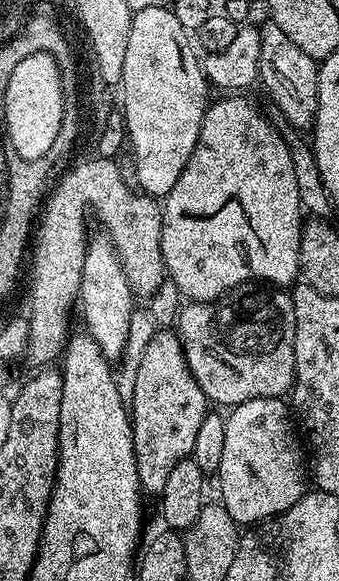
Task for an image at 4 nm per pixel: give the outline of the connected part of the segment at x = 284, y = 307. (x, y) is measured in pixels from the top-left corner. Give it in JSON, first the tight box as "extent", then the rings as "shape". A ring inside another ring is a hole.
{"extent":[174,287,296,409],"shape":[[[236,287],[209,303],[185,302],[176,319],[174,330],[180,336],[186,365],[209,404],[221,403],[224,409],[231,409],[251,399],[279,399],[287,396],[296,382],[291,294],[257,287],[257,291]]]}

